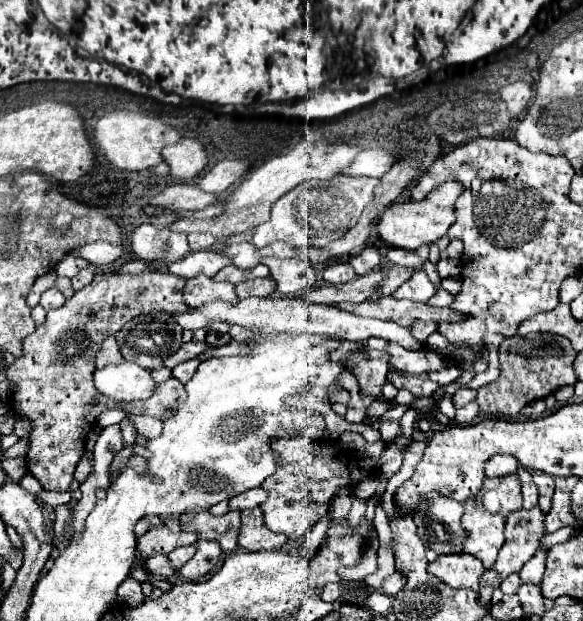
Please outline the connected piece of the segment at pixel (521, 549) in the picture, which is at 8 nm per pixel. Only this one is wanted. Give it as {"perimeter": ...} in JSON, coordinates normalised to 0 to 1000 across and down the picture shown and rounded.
{"perimeter":[[[916,815],[909,821],[889,821],[868,837],[868,873],[858,882],[854,902],[847,908],[851,921],[868,931],[919,892],[926,866],[933,863],[933,824]]]}

